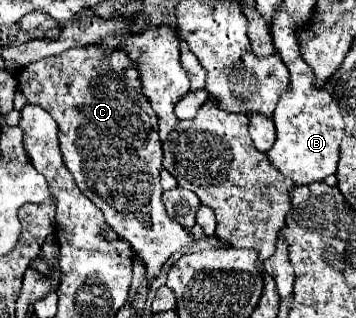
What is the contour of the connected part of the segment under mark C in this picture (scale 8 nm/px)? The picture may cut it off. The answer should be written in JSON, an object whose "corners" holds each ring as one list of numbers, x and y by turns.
{"corners":[[87,45,79,49,67,49,59,55,45,57,41,61,33,61,17,73,21,83,21,93,27,103,39,105,51,113,51,117,59,125,59,143,63,153,65,167,73,173,77,187,89,197,105,215,109,227,117,231,117,235,131,243,133,251,141,257,145,267,147,285,155,281,161,273,161,265,169,259,171,253,193,247,203,239,215,239,217,247,231,247,225,239,219,237,195,237,189,229,183,229,179,223,167,217,165,207,161,203,161,183,159,173,163,169,163,149,159,141,159,119,151,107,151,101,145,97,139,71,131,63,129,53,119,47,105,45]]}

